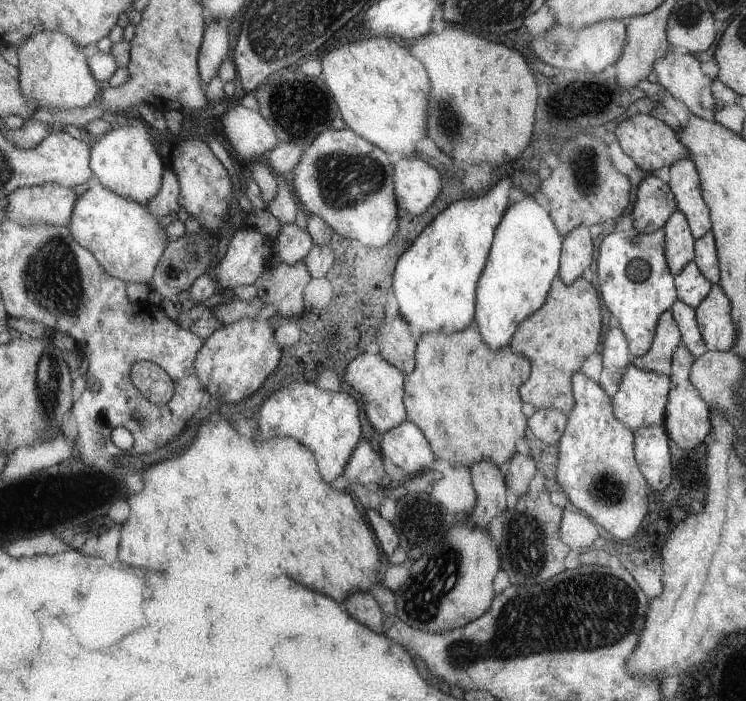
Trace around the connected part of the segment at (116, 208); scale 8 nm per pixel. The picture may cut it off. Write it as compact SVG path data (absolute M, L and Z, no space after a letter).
M95 181L77 198L67 227L72 231L72 237L95 255L96 261L109 276L118 278L124 284L149 284L155 263L169 242L165 226L160 227L159 220L145 204L113 194Z

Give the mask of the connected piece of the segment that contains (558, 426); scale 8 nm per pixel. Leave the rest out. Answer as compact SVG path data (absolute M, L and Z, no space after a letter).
M535 409L528 425L531 434L543 444L558 444L567 427L567 415L557 409Z

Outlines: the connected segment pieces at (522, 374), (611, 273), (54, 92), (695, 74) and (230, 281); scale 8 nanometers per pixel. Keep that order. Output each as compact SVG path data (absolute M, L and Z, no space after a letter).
M472 323L466 326L462 331L454 332L446 335L442 332L423 333L419 338L416 338L416 345L414 348L414 367L409 374L404 375L404 407L407 412L406 420L412 422L420 428L424 437L428 440L428 445L431 450L435 452L436 460L446 461L451 466L457 463L464 467L470 468L473 463L477 461L492 461L497 468L502 469L504 464L514 455L515 442L523 436L525 432L525 416L521 414L521 399L518 390L520 386L528 380L529 373L531 372L531 363L528 358L523 355L518 355L513 352L508 345L498 349L491 349L483 342L481 338L479 327Z
M633 228L625 232L611 232L607 234L597 252L597 282L601 298L604 299L607 310L617 319L619 328L623 331L628 341L628 352L631 357L640 357L647 353L652 344L652 338L655 336L656 322L664 310L669 309L676 325L680 329L680 344L687 347L696 359L706 351L704 340L701 338L694 309L689 305L683 304L679 299L675 300L675 289L673 288L672 271L668 269L667 259L664 255L664 231L655 230L651 233L640 233Z
M41 31L26 38L21 46L16 47L18 56L18 91L28 101L35 101L37 109L53 111L87 107L98 93L97 82L93 78L92 68L88 66L88 53L84 47L78 47L73 39L55 31Z
M670 48L662 58L656 61L652 70L657 76L657 84L663 86L671 96L681 98L688 113L705 120L714 120L713 105L716 101L712 95L712 80L704 74L703 67L690 53Z
M253 226L238 227L233 232L225 254L212 272L220 291L254 284L261 272L264 272L265 264L271 258L271 248L259 242L261 242L261 236L255 234Z

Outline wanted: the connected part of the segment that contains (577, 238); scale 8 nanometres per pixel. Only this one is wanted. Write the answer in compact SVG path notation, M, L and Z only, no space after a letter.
M580 225L565 234L559 261L558 277L569 285L585 272L587 266L591 266L593 240L591 240L587 228Z

